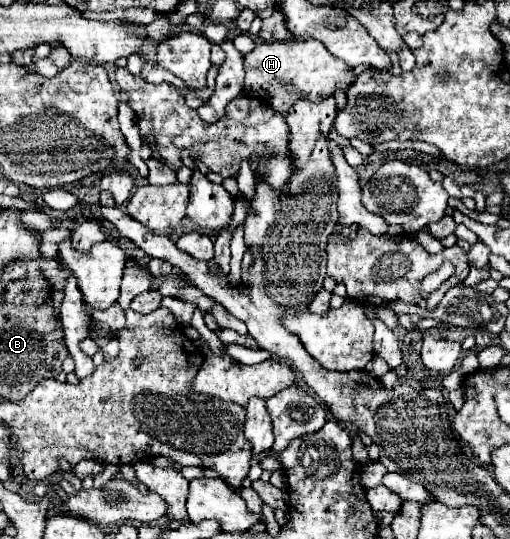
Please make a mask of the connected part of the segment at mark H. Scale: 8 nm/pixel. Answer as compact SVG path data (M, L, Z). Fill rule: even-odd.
M292 40L292 42L274 42L274 44L256 44L256 50L244 56L244 68L246 68L246 82L244 86L248 90L268 90L268 102L270 106L286 114L290 106L298 100L298 94L288 94L284 88L284 82L294 84L296 88L304 90L308 100L318 100L318 98L328 98L336 92L336 88L348 90L354 84L354 74L352 68L346 66L342 60L334 58L326 46L318 40ZM306 50L306 62L302 58L302 52Z

